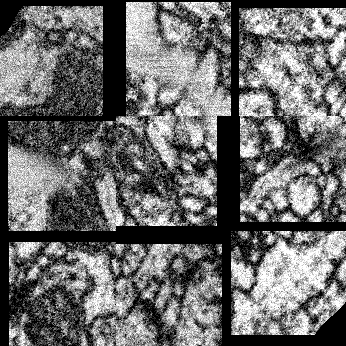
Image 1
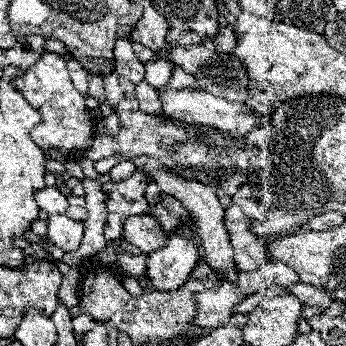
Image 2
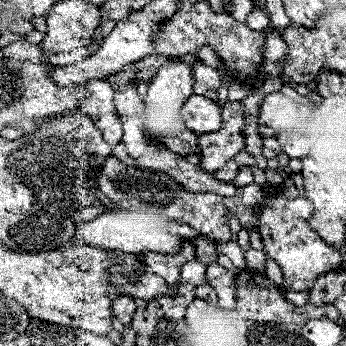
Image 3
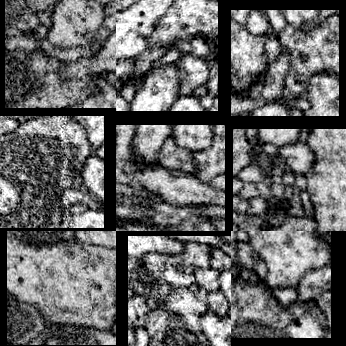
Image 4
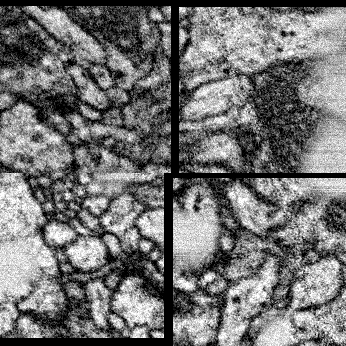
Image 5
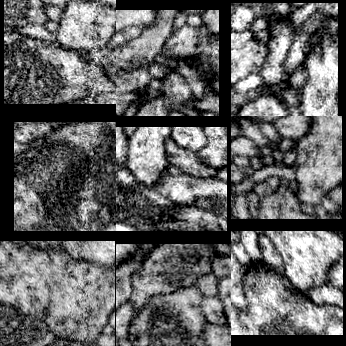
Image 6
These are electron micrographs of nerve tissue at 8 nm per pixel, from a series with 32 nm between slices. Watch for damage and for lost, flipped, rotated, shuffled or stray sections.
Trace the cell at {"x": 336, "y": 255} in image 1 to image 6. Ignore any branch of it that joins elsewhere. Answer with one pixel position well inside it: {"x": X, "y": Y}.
{"x": 329, "y": 154}

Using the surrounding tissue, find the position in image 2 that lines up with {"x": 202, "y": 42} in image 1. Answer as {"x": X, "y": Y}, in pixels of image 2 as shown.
{"x": 249, "y": 283}

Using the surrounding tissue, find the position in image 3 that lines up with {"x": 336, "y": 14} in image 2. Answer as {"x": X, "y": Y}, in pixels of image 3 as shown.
{"x": 15, "y": 337}

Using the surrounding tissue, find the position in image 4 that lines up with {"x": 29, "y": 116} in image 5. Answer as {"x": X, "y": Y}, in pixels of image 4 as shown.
{"x": 273, "y": 271}

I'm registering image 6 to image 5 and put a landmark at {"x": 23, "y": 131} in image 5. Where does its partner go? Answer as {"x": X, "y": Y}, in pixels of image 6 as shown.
{"x": 298, "y": 252}

